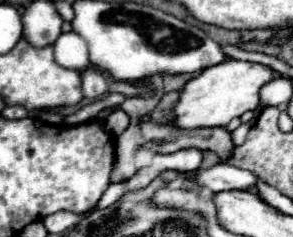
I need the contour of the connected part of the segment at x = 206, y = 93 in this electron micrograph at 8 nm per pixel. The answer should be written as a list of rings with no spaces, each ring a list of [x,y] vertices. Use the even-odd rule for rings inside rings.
[[[225,59],[219,65],[203,69],[199,75],[191,77],[181,93],[179,99],[171,107],[173,119],[171,125],[179,129],[201,129],[201,127],[227,127],[231,119],[241,117],[245,111],[253,111],[259,105],[259,89],[263,83],[273,79],[273,71],[259,63],[235,61]]]

